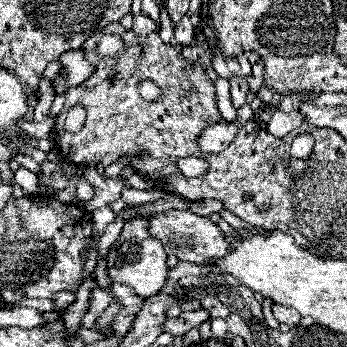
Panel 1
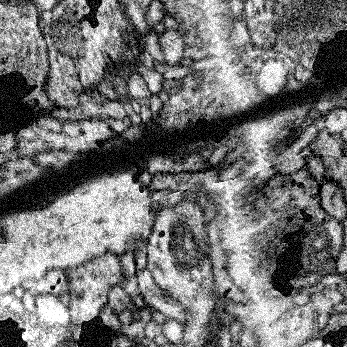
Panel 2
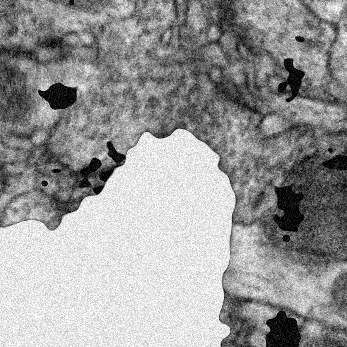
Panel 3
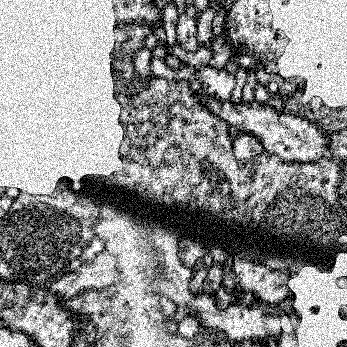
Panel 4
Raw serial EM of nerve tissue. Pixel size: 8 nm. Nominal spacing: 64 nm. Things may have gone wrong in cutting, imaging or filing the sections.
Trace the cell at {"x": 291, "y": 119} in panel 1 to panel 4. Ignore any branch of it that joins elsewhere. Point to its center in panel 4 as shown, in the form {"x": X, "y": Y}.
{"x": 245, "y": 148}

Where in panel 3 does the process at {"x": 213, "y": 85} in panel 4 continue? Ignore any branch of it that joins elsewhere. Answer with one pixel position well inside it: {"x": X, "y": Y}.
{"x": 236, "y": 74}

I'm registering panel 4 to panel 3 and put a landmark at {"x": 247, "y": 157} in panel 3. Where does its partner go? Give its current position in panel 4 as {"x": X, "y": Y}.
{"x": 220, "y": 180}

